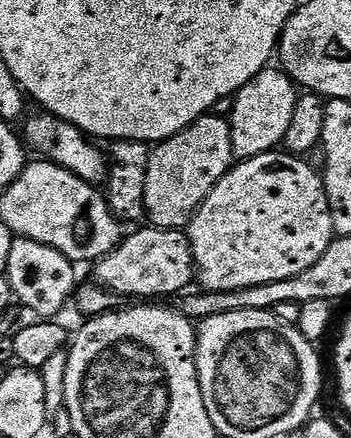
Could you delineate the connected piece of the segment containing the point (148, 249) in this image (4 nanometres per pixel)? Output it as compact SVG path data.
M148 229L130 238L129 235L122 237L119 245L96 263L96 281L114 295L126 294L133 298L129 300L165 300L168 294L180 295L192 287L189 285L194 285L193 249L188 233L184 229Z

